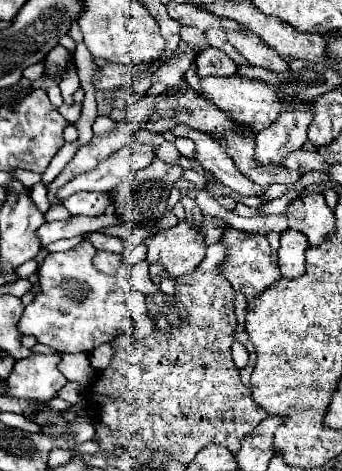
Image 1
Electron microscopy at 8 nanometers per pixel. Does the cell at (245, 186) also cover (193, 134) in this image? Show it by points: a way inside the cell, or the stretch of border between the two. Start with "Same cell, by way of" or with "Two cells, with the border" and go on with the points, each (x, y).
Same cell, by way of (219, 158)

